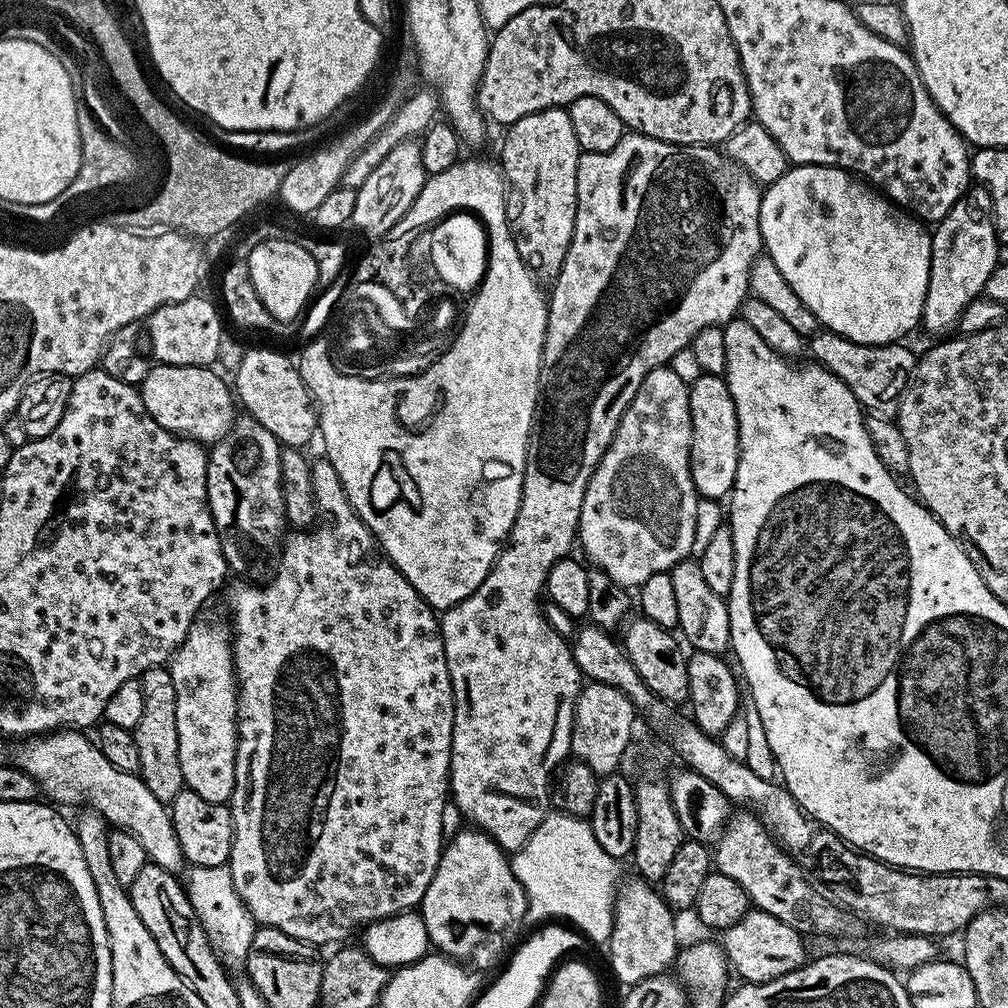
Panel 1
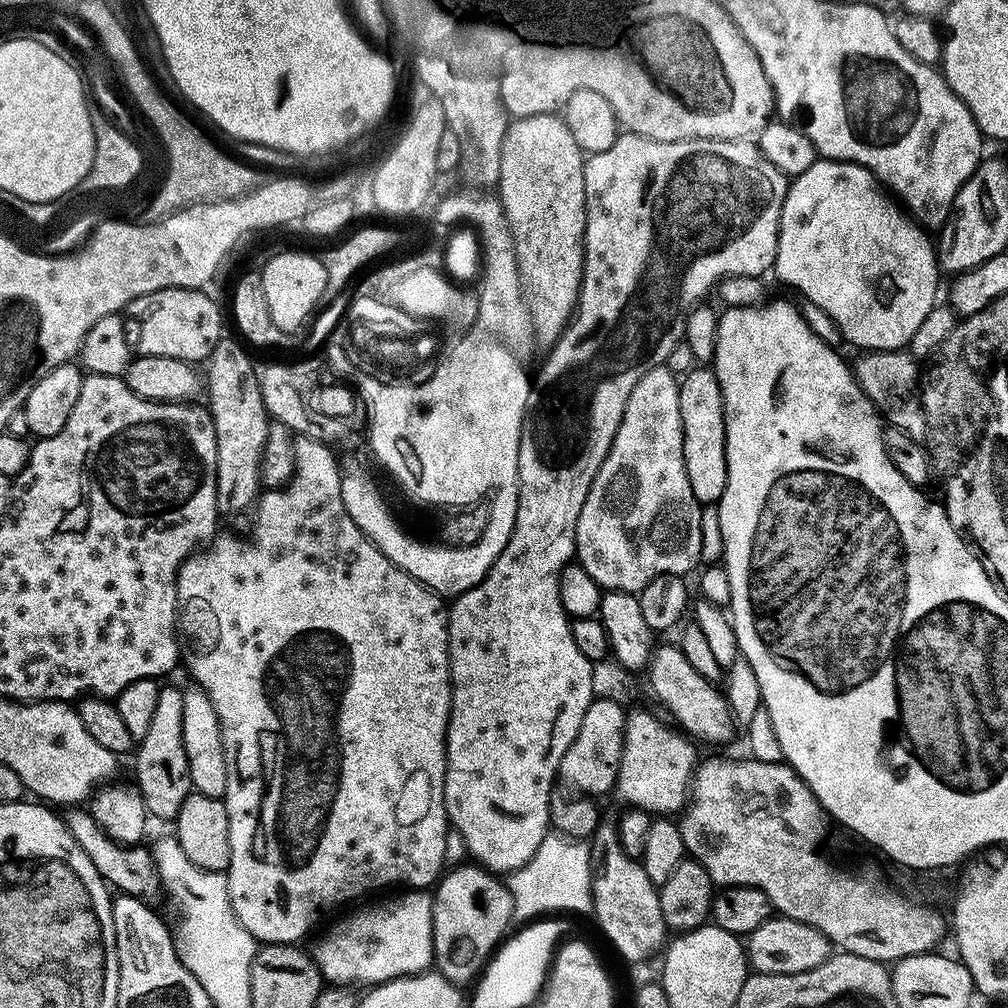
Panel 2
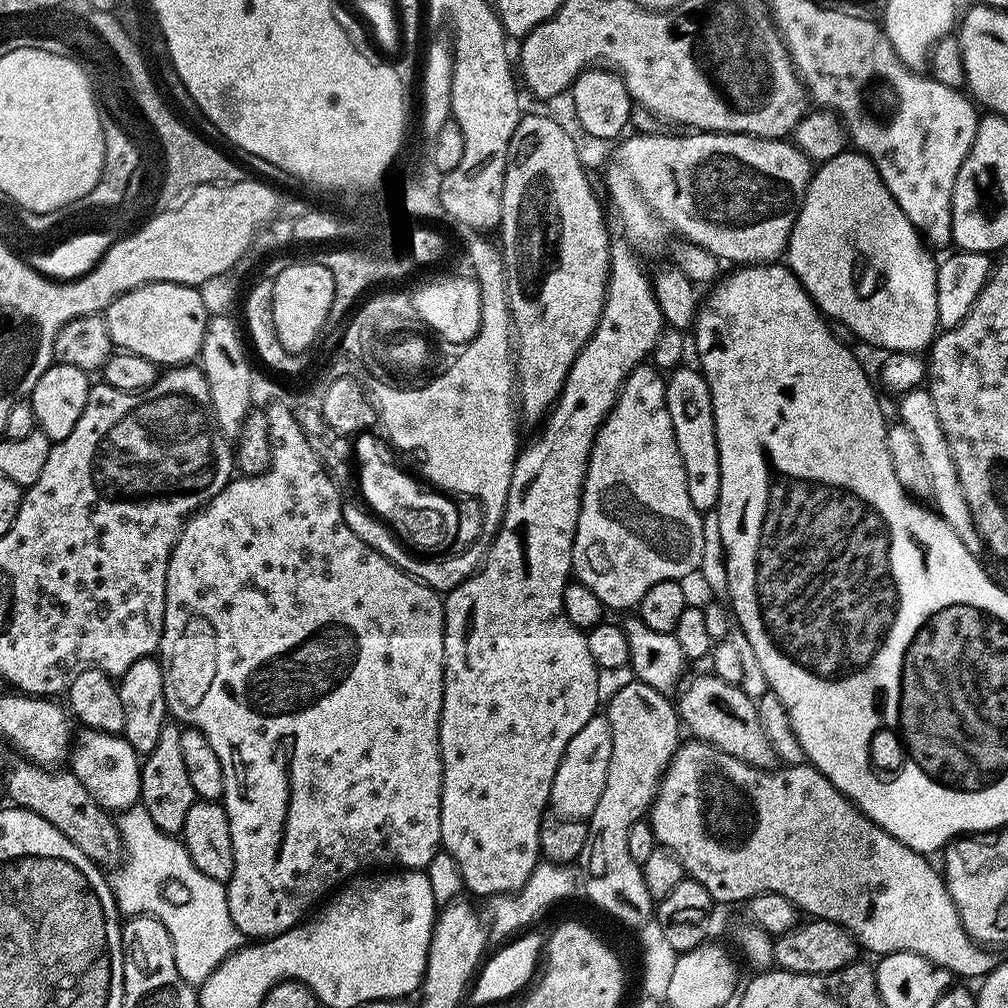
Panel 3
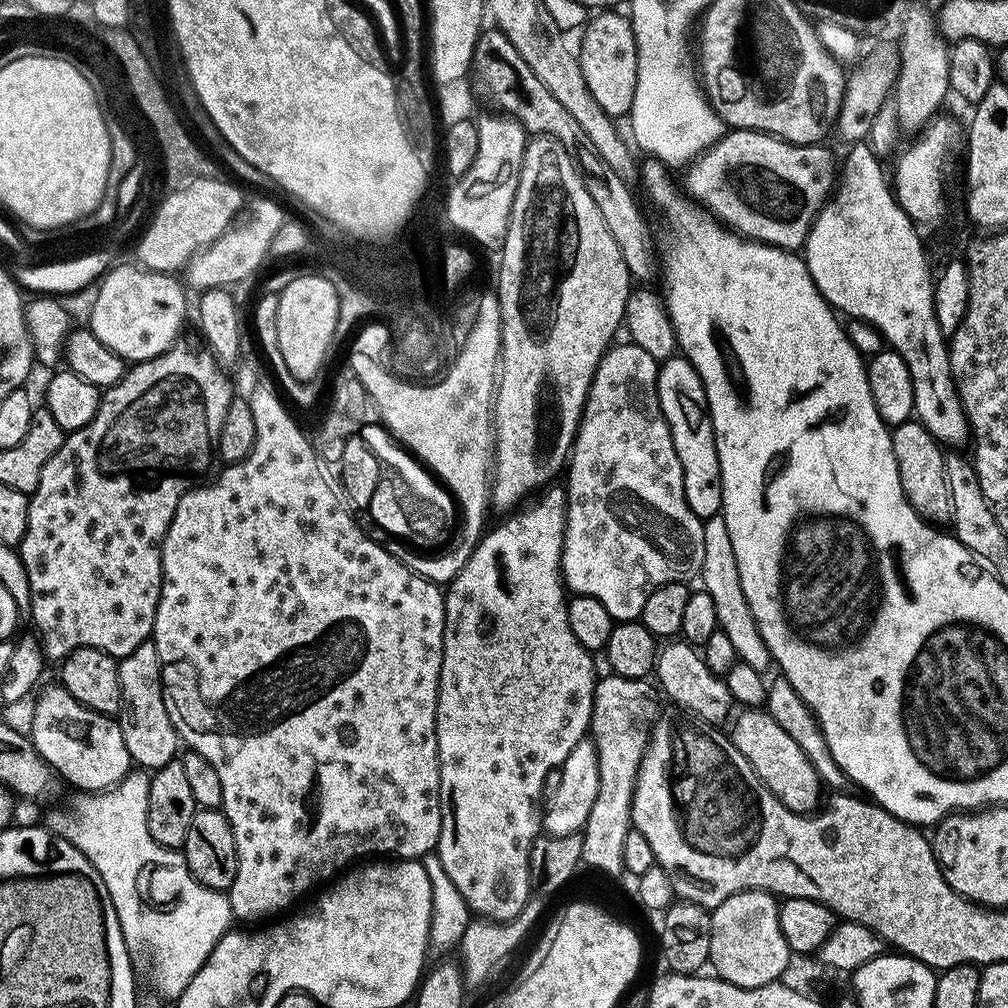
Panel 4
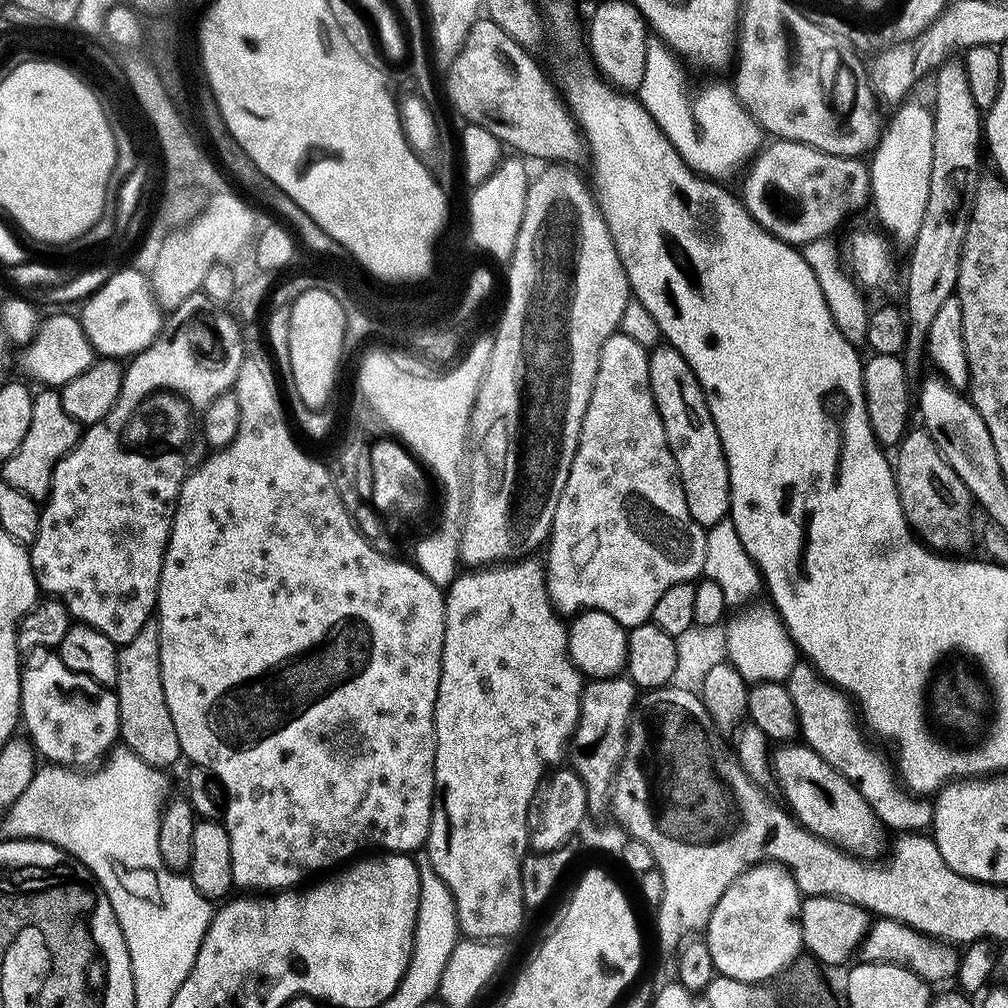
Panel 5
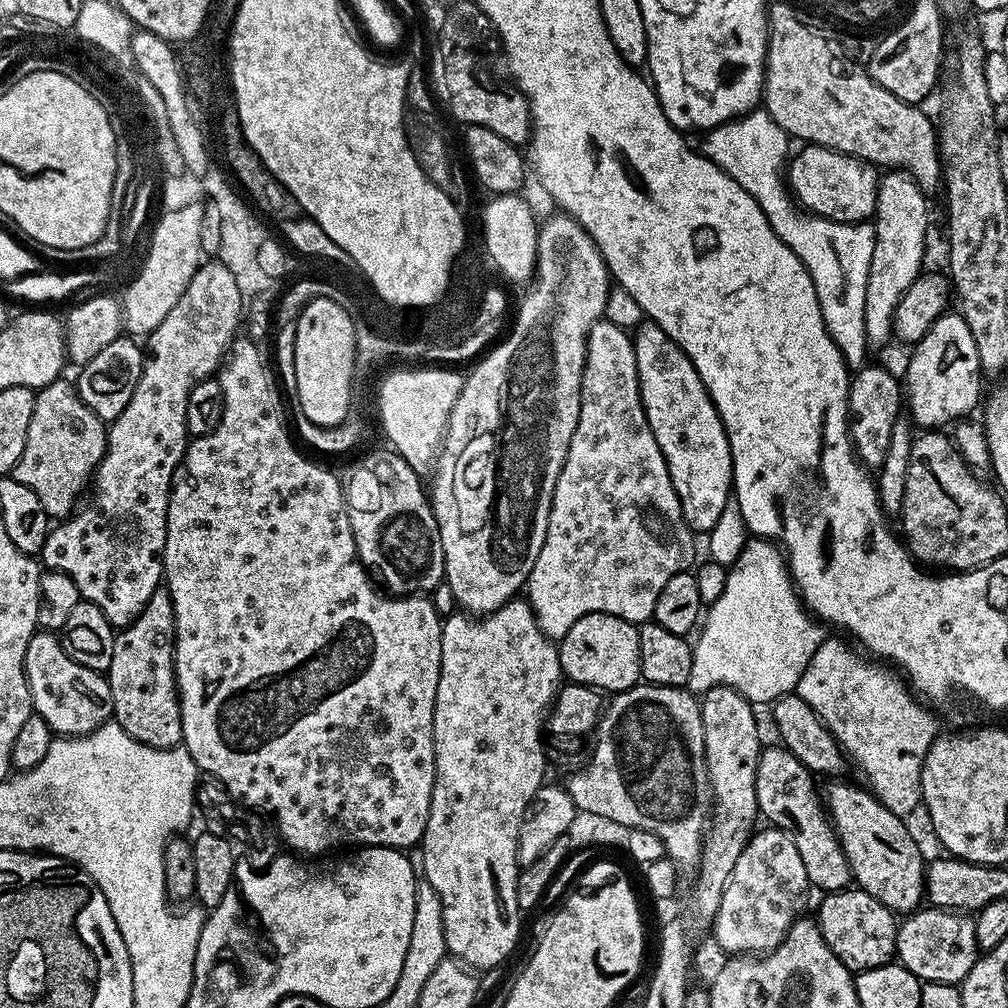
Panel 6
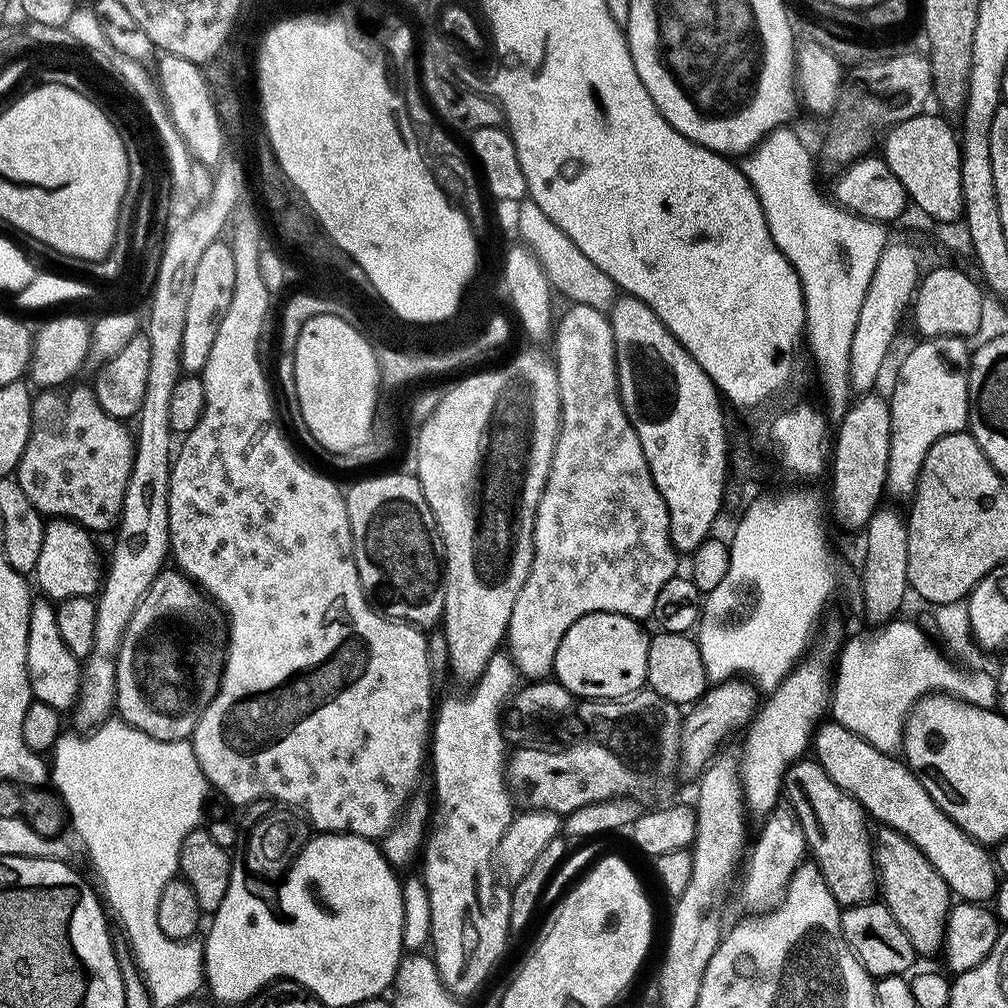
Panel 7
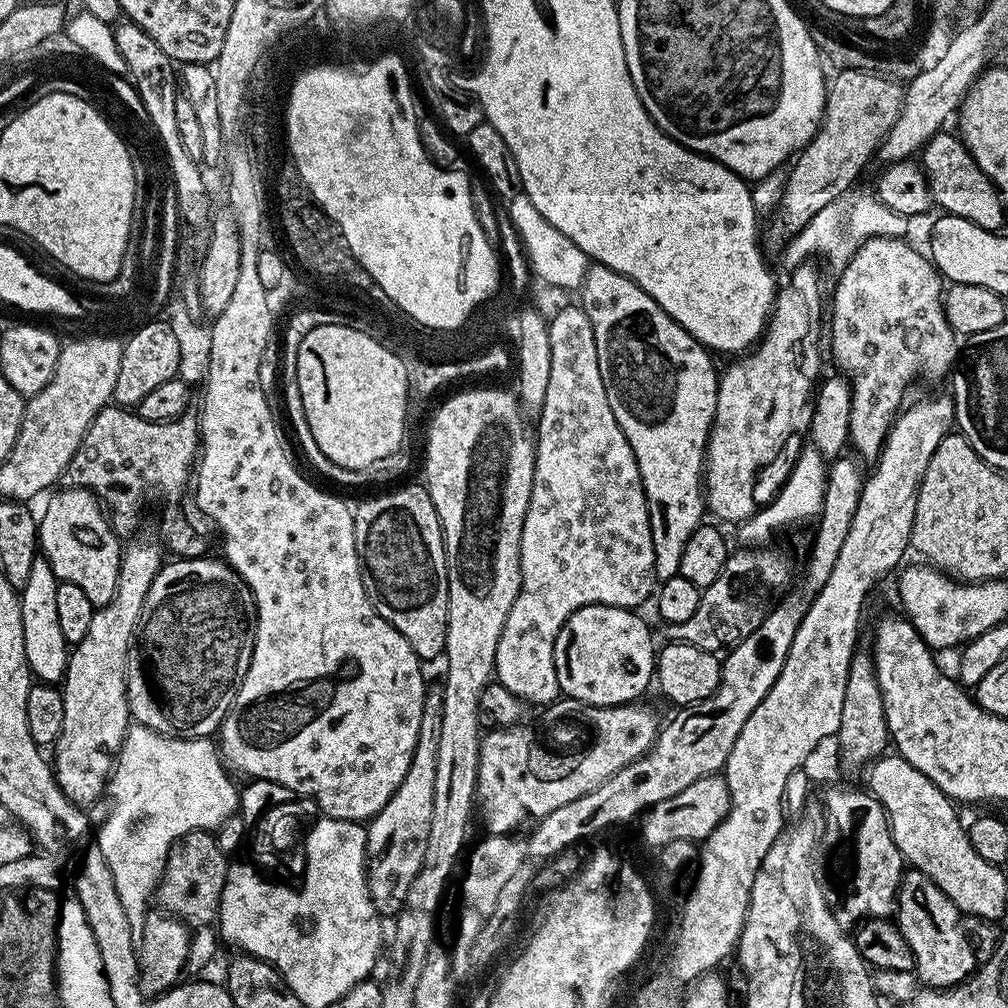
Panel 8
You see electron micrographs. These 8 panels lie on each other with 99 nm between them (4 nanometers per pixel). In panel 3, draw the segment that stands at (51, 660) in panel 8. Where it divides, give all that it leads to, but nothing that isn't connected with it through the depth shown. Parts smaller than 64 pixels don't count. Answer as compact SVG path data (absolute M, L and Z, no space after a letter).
M81 727L75 733L70 749L70 771L82 782L84 789L102 806L109 814L122 814L127 808L137 807L140 798L140 766L142 760L130 742L123 735L111 732L99 732L93 728Z

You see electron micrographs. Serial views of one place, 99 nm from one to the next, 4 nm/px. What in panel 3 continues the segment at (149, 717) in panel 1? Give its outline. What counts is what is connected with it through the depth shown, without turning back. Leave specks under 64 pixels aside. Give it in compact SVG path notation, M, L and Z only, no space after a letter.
M166 722L162 734L158 734L158 746L143 757L140 766L139 803L154 818L154 826L168 836L179 837L184 830L186 814L198 797L194 786L190 786L190 774L186 774L186 758L182 758L182 728L179 723Z

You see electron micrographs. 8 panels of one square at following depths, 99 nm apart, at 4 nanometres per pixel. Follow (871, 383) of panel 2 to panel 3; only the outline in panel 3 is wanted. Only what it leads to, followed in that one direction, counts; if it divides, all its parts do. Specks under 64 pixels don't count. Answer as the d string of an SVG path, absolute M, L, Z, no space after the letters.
M921 386L903 393L899 397L900 416L899 423L914 434L918 448L922 450L922 458L926 458L926 470L930 473L930 500L935 511L962 538L962 542L970 551L979 553L982 548L980 531L970 510L970 502L966 502L966 494L962 490L962 478L958 478L958 466L954 466L954 458L950 454L950 442L946 442L946 430L942 430L942 422L938 422L938 410L934 407L934 398L928 393L927 387Z

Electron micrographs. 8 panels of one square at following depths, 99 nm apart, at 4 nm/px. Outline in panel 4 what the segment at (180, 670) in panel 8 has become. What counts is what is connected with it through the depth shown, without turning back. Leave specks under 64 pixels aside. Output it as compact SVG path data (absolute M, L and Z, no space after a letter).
M149 639L142 642L142 646L134 650L134 654L119 657L118 663L118 682L122 690L118 719L126 750L133 765L141 769L155 770L166 766L171 760L177 759L176 747L181 747L182 741L170 722L170 714L166 714L158 650Z

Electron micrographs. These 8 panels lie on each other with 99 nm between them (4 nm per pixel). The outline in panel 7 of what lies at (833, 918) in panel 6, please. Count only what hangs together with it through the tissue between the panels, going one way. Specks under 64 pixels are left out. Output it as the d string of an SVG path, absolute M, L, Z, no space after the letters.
M883 902L852 904L849 908L845 907L840 913L840 929L844 941L848 943L850 950L869 976L904 976L913 971L912 963L918 960L918 953L914 950L910 938L906 938L906 930L898 926L894 914L890 914Z

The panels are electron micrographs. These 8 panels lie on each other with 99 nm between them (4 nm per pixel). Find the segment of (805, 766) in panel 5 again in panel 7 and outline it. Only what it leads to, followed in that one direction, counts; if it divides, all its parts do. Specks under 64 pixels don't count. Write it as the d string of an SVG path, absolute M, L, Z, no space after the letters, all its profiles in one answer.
M877 827L874 832L874 872L878 877L878 892L882 895L882 902L894 914L898 926L906 930L906 938L914 946L914 950L921 956L928 956L931 952L939 953L944 943L944 925L948 922L948 910L950 907L950 893L942 874L930 866L926 854L914 846L914 842L907 840L903 834L893 828Z

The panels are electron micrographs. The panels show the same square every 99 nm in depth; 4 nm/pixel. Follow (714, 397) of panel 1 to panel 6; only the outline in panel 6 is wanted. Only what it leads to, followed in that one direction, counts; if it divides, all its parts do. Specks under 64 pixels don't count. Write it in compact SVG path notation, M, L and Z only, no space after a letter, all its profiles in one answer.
M654 322L641 324L639 328L635 329L632 345L634 346L634 358L638 362L638 382L642 394L642 406L646 410L650 430L654 430L654 438L666 458L670 482L674 482L674 490L680 499L682 514L693 533L707 534L712 531L714 522L718 522L726 502L734 492L732 455L728 445L728 435L722 426L714 402L708 397L708 391L702 378L698 378L698 370L694 370L688 355L658 325Z

